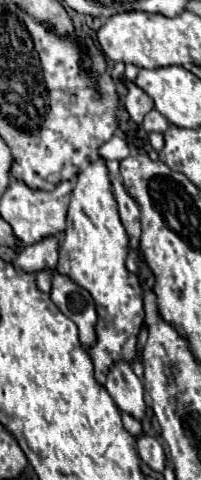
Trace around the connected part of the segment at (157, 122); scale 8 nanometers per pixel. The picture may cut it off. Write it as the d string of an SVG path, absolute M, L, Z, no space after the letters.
M151 110L147 116L145 116L145 122L143 122L143 128L145 132L165 132L169 128L169 122L165 116L161 116L157 110Z

